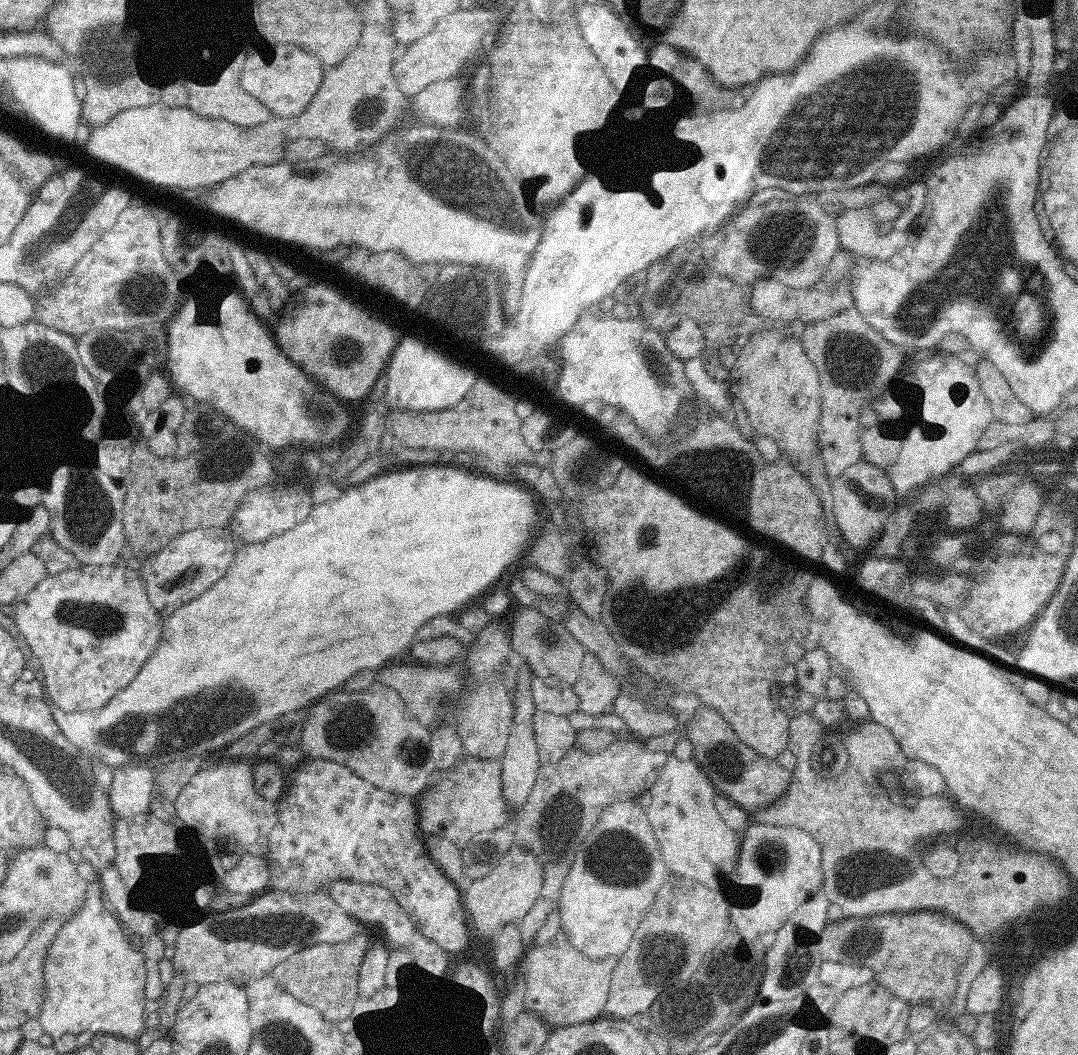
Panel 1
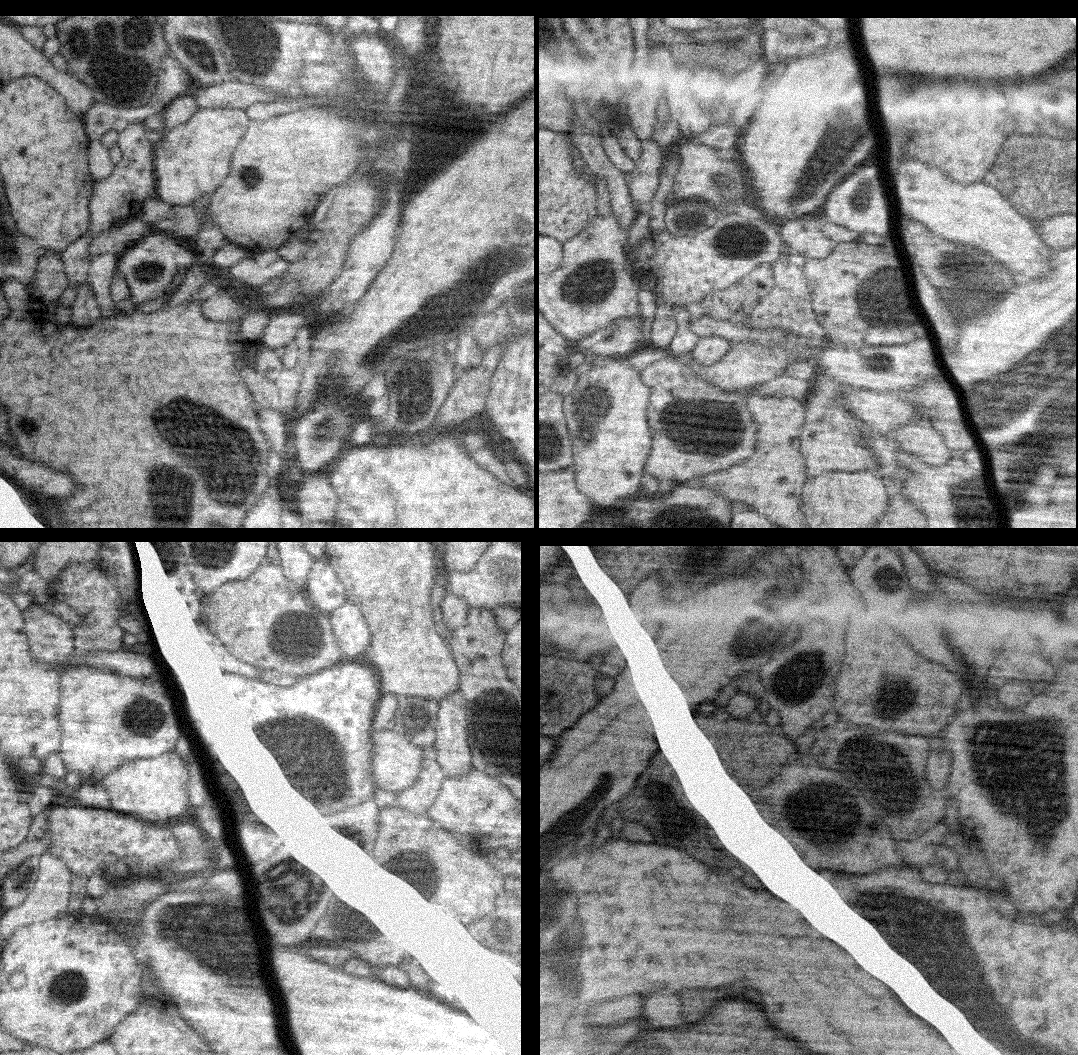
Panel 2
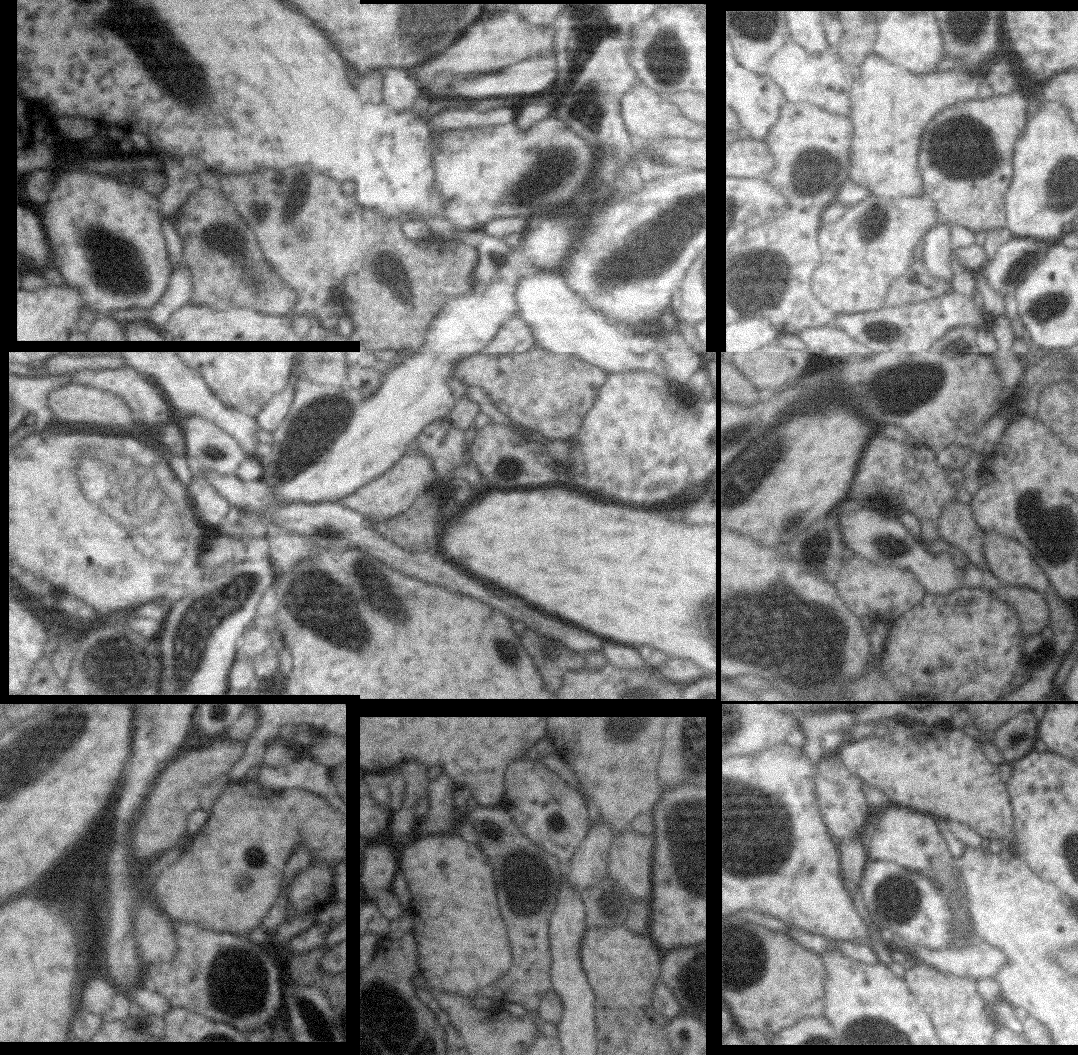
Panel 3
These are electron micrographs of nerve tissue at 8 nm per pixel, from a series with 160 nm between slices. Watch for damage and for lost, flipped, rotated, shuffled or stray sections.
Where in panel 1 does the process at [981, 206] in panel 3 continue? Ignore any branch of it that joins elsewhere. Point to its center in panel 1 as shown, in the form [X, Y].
[356, 101]

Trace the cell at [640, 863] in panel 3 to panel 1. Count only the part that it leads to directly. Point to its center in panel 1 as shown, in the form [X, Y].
[466, 801]

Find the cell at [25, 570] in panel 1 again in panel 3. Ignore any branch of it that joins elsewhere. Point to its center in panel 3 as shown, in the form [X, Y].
[1034, 611]

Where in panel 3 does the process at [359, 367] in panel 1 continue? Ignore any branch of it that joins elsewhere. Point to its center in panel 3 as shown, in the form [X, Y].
[771, 361]

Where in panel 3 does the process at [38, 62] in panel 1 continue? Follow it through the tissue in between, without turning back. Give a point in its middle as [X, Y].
[1055, 168]

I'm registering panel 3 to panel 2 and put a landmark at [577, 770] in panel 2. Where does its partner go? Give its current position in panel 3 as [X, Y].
[481, 318]

